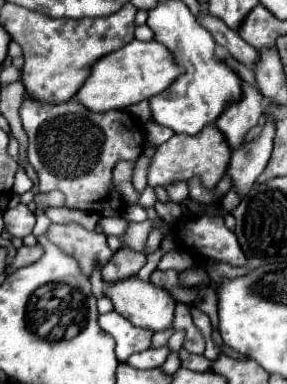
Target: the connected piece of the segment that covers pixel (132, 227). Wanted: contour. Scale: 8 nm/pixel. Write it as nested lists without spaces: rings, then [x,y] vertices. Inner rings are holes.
[[[143,221],[143,223],[129,223],[125,235],[123,235],[123,245],[131,247],[131,251],[139,251],[145,253],[147,251],[147,235],[151,231],[153,223],[151,221]]]

